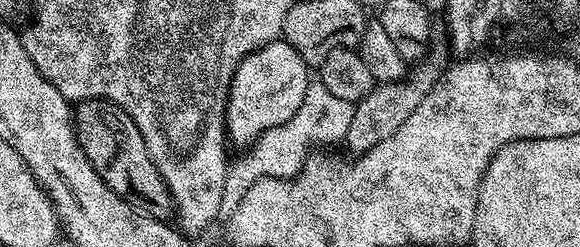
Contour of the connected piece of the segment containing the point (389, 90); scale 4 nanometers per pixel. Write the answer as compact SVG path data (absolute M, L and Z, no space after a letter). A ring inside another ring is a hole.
M447 42L435 43L427 48L424 58L413 66L416 67L413 71L411 68L407 72L405 78L396 83L376 83L369 95L362 97L360 102L353 106L350 129L346 129L342 140L343 146L346 145L353 151L353 156L364 155L370 149L374 149L374 145L386 141L386 137L398 133L402 121L406 121L406 117L410 117L410 113L414 113L414 109L422 105L426 93L430 93L430 89L438 82L449 62L450 48Z

